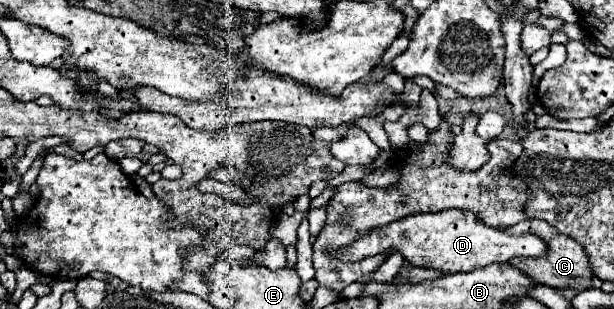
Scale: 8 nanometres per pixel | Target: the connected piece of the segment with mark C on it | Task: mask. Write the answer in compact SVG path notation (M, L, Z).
M526 219L518 225L512 225L512 227L506 227L504 229L508 235L522 235L522 233L534 233L538 235L540 239L544 239L546 243L546 255L542 257L536 257L536 259L512 259L510 265L526 271L526 275L530 275L536 283L544 283L548 287L554 287L554 289L586 289L592 285L592 277L594 273L590 271L590 265L588 265L588 259L586 259L586 253L582 251L582 245L562 233L558 233L550 223L542 221L542 219Z

